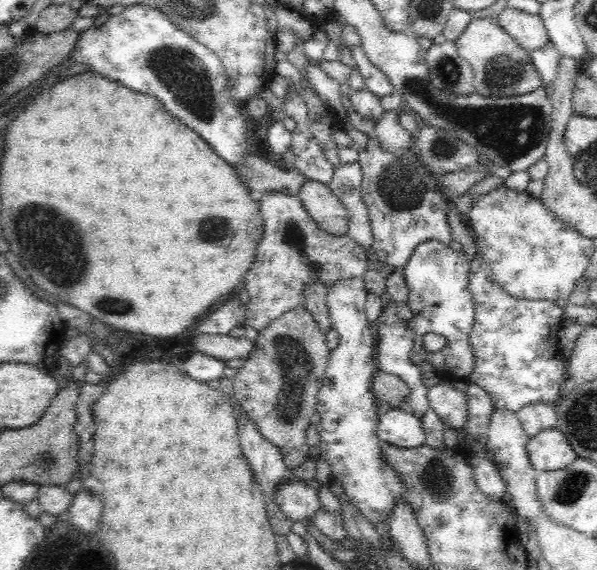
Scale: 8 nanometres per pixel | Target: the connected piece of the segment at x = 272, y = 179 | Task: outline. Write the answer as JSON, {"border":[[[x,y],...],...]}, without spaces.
{"border":[[[252,150],[244,154],[242,162],[238,164],[238,172],[242,180],[248,182],[254,200],[262,200],[266,190],[284,190],[298,196],[300,188],[308,182],[308,178],[300,170],[282,170],[280,166],[260,154],[254,154]]]}

